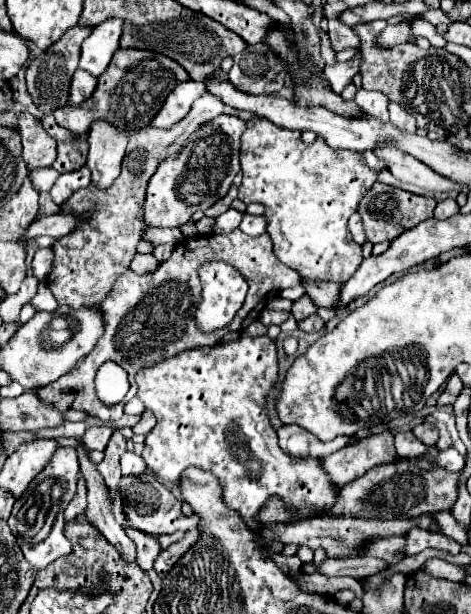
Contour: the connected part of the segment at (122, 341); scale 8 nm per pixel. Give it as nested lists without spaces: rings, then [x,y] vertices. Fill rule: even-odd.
[[[235,229],[231,233],[185,237],[175,245],[171,257],[165,263],[161,263],[161,267],[155,273],[141,277],[133,271],[125,271],[117,279],[109,297],[97,303],[105,313],[105,335],[95,345],[93,353],[89,353],[85,361],[79,361],[75,369],[69,371],[67,375],[39,389],[37,395],[45,403],[57,405],[57,409],[83,409],[103,421],[117,421],[123,415],[123,405],[121,403],[105,405],[95,393],[95,375],[105,361],[115,361],[129,373],[131,389],[123,399],[123,403],[127,403],[137,393],[137,383],[133,379],[143,367],[157,365],[163,359],[173,357],[185,349],[217,345],[227,331],[245,331],[245,327],[253,323],[253,309],[255,309],[255,321],[259,319],[259,313],[265,309],[265,293],[269,293],[271,289],[287,289],[297,285],[301,285],[301,279],[297,277],[297,273],[293,273],[293,269],[285,269],[285,265],[277,261],[269,233],[263,233],[261,237],[249,237],[241,229]],[[207,261],[229,263],[245,277],[249,285],[245,303],[237,311],[233,321],[225,329],[217,329],[209,333],[201,331],[195,323],[195,311],[197,305],[201,303],[199,267]],[[253,295],[255,295],[255,305],[253,305]]]

